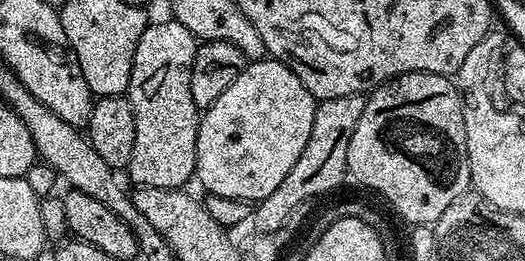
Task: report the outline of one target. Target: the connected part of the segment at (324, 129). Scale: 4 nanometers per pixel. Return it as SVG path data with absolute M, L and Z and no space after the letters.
M365 95L338 96L325 98L316 107L314 128L310 128L310 140L306 140L306 148L302 148L302 156L298 156L298 164L286 172L286 180L270 192L262 201L255 203L255 229L261 234L275 234L283 231L288 217L303 202L316 198L319 194L328 194L343 184L348 174L348 149L350 136L354 136L354 128L358 128L358 120L362 116L362 108L366 101Z

